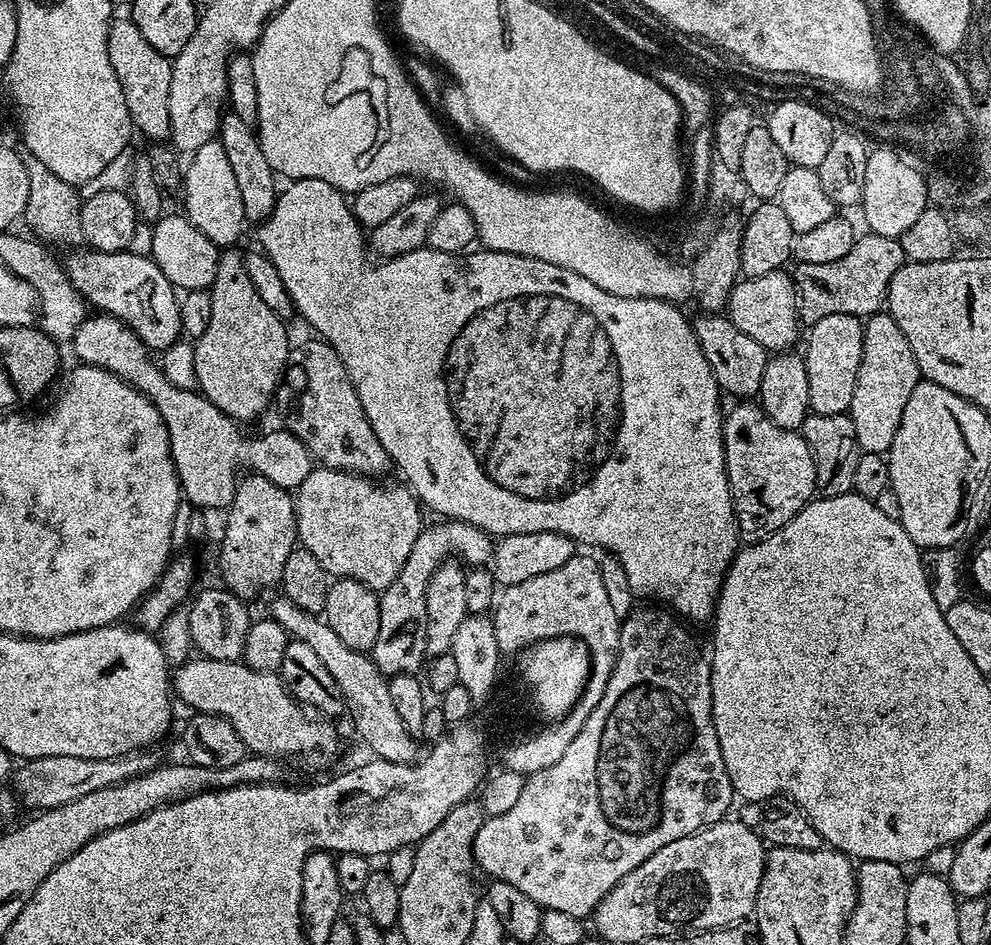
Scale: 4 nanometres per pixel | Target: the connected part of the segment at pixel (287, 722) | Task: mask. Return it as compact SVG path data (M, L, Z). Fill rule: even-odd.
M189 658L175 669L174 692L175 695L177 692L192 707L193 713L205 712L215 716L224 716L226 722L230 722L230 726L238 730L238 738L242 738L245 749L249 753L273 758L304 756L306 763L320 768L323 764L330 763L340 752L340 736L336 733L335 726L332 725L335 723L325 722L305 711L300 701L288 691L283 679L276 672L259 672L246 666L240 660Z

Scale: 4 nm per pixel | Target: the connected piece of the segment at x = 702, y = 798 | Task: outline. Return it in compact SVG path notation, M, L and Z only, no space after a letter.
M644 606L639 610L633 611L631 615L625 617L620 625L620 649L617 654L617 664L610 674L610 680L606 683L606 690L602 694L599 707L601 709L612 708L609 712L597 711L595 714L589 714L586 722L582 726L582 730L578 730L578 734L574 737L574 742L570 742L570 746L566 746L566 754L562 754L562 758L558 758L558 762L554 762L554 766L548 767L546 770L538 770L533 776L525 779L522 786L522 794L518 797L518 802L512 809L506 810L506 814L498 814L497 816L488 816L484 821L482 830L478 830L478 834L472 843L472 859L475 867L480 868L492 880L505 880L510 882L510 886L515 886L517 890L522 890L522 894L526 894L526 898L530 898L538 905L540 909L549 908L550 910L563 910L566 914L574 914L581 918L591 917L596 911L596 907L602 902L602 898L606 898L606 894L618 882L622 882L622 878L626 878L626 874L630 874L630 870L634 870L638 866L642 866L642 862L646 862L646 858L650 858L650 854L654 854L658 850L662 850L662 846L667 846L670 842L678 842L678 838L686 838L686 834L694 834L703 828L709 828L714 822L725 819L729 815L728 807L734 801L734 793L732 783L730 782L730 774L726 774L726 762L722 762L722 750L718 746L718 734L714 726L714 718L712 717L712 666L707 655L700 653L698 645L692 641L692 636L683 628L685 625L671 611L665 610L660 606Z

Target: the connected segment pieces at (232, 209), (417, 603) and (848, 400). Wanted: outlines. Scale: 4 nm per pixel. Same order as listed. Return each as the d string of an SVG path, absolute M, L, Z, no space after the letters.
M219 140L200 147L191 155L190 164L185 167L184 214L212 242L220 248L231 247L240 236L242 226L245 227L242 194L239 193L238 182L235 181L234 170L227 159L226 150Z
M447 518L436 523L440 524L432 524L429 528L428 525L421 527L418 542L414 542L414 546L410 549L410 558L406 558L406 566L402 566L402 570L398 570L398 578L394 578L394 582L390 582L388 589L379 593L378 638L374 642L370 655L378 666L378 670L388 678L411 676L419 673L425 667L426 657L428 656L426 650L426 618L428 617L426 614L426 586L430 582L434 570L438 570L438 566L444 563L445 560L453 558L459 558L468 566L484 566L492 558L493 537L478 526Z
M829 314L807 329L808 345L802 349L806 378L810 382L809 409L815 414L845 414L851 409L858 366L862 366L864 320L850 314Z

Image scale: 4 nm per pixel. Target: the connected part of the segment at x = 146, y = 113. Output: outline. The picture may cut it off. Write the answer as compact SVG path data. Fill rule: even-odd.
M130 18L113 19L108 25L108 53L110 54L110 66L114 66L114 74L118 78L118 86L126 98L126 110L132 119L133 129L144 136L149 136L149 141L164 142L171 137L170 130L170 78L172 77L172 62L167 56L163 56L146 38L142 38L142 30Z

